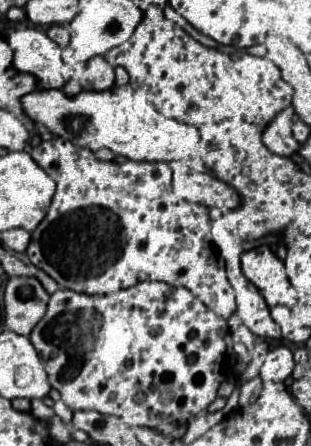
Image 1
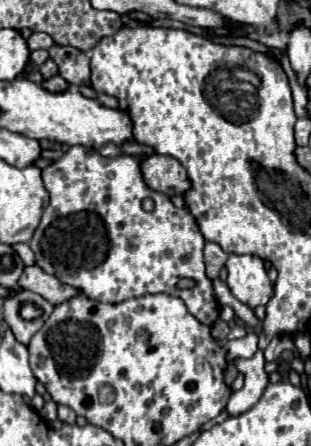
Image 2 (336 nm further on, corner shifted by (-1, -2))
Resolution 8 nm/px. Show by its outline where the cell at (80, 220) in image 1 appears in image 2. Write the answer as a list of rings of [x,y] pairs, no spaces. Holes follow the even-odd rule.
[[[73,146],[59,160],[43,168],[43,182],[51,194],[51,202],[45,208],[29,246],[35,252],[35,262],[47,274],[57,276],[63,284],[79,290],[79,294],[85,294],[87,298],[99,302],[123,302],[127,298],[137,298],[143,294],[165,292],[179,296],[199,322],[211,326],[219,320],[219,304],[213,294],[213,282],[205,274],[205,238],[199,230],[197,220],[184,205],[183,196],[167,196],[151,190],[145,184],[137,158],[127,154],[121,154],[117,158],[103,158],[93,148]],[[147,196],[151,196],[155,202],[153,212],[145,212],[141,208],[141,202]],[[181,278],[195,280],[195,286],[177,288],[177,282]]]

